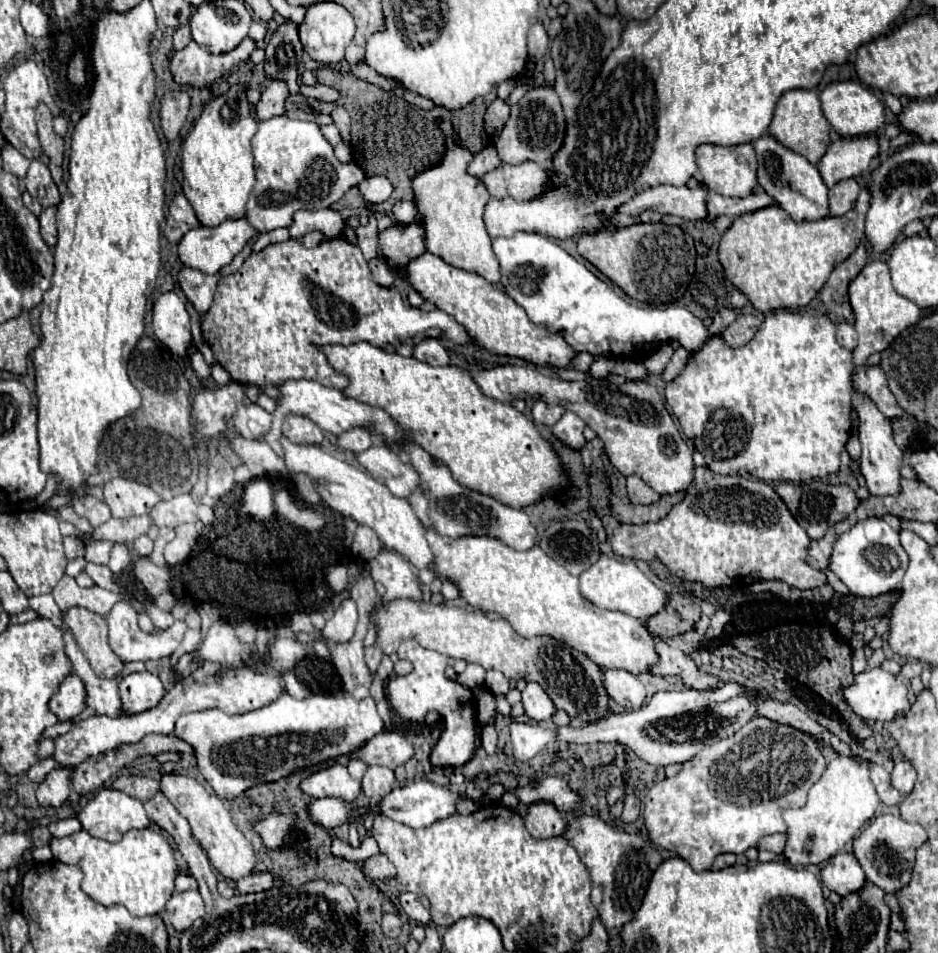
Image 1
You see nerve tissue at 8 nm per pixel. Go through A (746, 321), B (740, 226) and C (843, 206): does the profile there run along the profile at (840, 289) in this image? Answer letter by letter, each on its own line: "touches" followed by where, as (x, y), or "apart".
A: apart
B: touches (837, 265)
C: apart

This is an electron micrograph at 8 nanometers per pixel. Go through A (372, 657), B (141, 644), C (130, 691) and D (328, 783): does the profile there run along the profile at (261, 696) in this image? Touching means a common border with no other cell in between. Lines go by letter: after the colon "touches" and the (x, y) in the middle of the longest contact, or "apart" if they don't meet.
A: apart
B: apart
C: touches (151, 708)
D: apart

